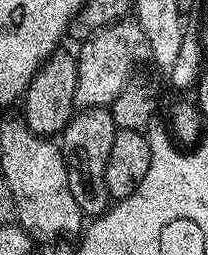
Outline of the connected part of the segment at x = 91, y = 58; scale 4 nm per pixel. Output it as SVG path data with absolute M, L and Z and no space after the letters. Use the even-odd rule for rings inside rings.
M125 18L120 22L110 23L100 29L101 36L93 36L77 57L77 85L75 86L75 104L78 109L104 108L112 106L115 98L130 83L129 75L133 72L133 63L137 55L146 47L145 35L136 19Z

